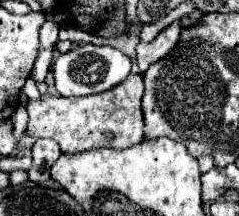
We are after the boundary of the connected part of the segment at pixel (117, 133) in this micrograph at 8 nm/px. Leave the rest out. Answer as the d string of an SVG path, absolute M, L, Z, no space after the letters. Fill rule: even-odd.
M130 74L128 80L118 84L116 88L110 88L108 92L102 94L92 94L84 98L64 98L64 96L40 96L38 100L30 100L26 110L28 110L28 128L26 134L32 138L50 138L54 140L64 154L74 154L74 152L84 152L92 148L128 148L144 138L144 116L140 108L140 98L144 94L144 82L142 74Z

